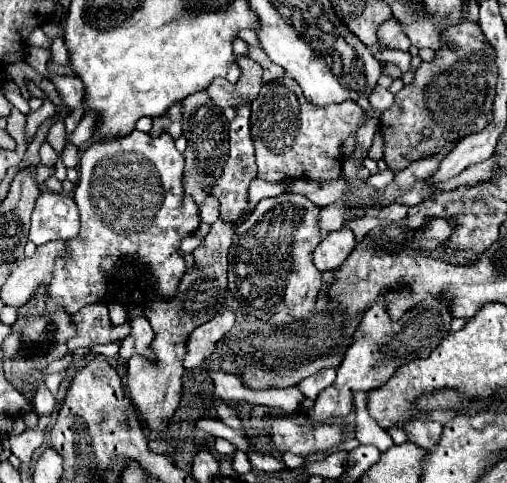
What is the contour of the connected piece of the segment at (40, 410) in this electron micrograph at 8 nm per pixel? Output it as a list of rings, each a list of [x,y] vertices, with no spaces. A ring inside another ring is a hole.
[[[41,384],[39,392],[37,392],[35,398],[33,398],[33,410],[35,410],[35,414],[39,414],[39,416],[53,414],[53,410],[55,410],[55,398],[53,398],[53,394],[47,390],[45,384]]]

